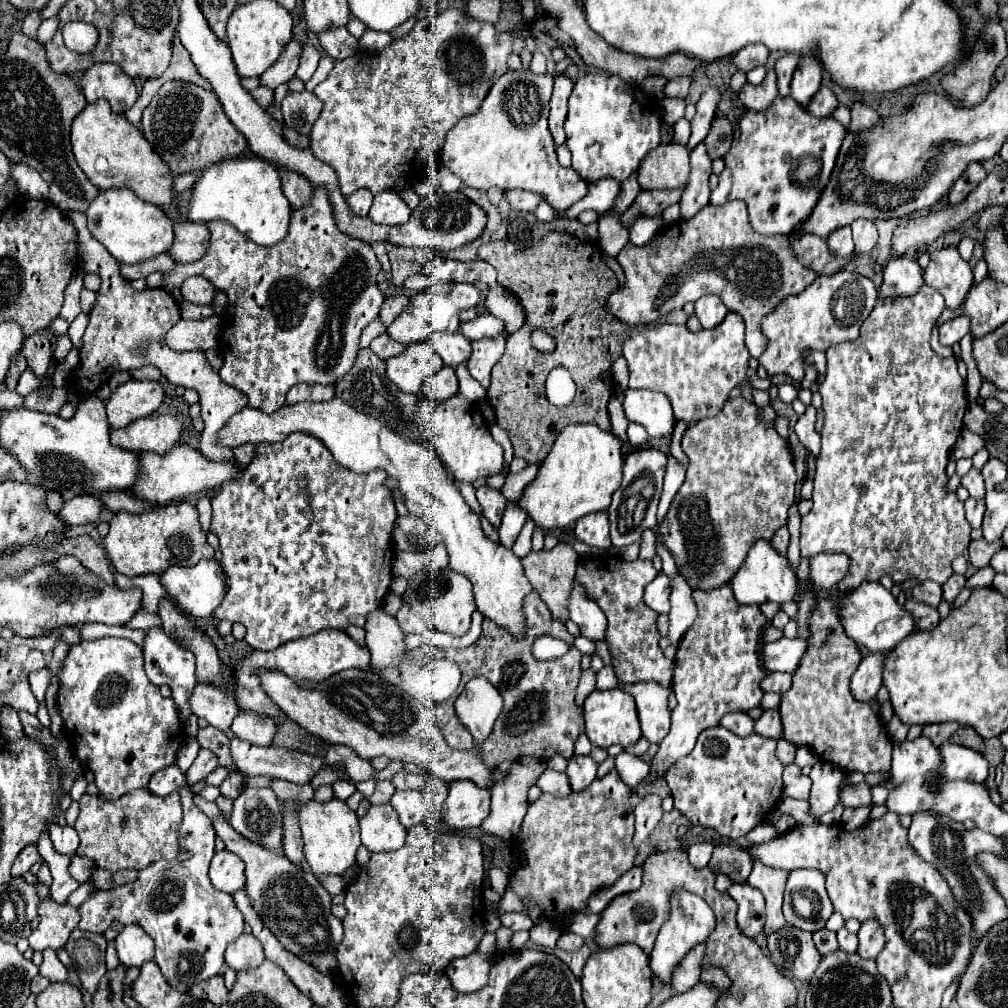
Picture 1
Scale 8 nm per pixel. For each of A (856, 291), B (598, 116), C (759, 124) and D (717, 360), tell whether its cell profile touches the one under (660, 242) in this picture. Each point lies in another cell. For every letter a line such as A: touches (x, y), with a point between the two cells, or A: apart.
A: touches (774, 309)
B: apart
C: touches (734, 200)
D: touches (745, 331)

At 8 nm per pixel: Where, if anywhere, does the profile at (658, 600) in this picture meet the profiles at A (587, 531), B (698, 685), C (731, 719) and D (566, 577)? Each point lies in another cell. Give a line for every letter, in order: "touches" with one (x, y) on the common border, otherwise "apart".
A: apart
B: apart
C: apart
D: apart

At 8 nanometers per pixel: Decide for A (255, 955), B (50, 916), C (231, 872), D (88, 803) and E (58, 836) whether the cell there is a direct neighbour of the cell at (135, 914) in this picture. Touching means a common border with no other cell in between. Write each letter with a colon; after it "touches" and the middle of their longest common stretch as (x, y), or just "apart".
A: touches (227, 947)
B: touches (78, 918)
C: touches (210, 879)
D: touches (178, 837)
E: apart

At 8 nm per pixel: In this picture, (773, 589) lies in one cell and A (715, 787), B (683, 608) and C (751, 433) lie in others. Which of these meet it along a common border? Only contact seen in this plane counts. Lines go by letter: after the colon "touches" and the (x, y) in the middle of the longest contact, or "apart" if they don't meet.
A: apart
B: apart
C: touches (747, 556)

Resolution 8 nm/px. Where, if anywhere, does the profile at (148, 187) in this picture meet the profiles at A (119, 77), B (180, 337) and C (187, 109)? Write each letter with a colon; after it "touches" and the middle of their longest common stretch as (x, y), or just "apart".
A: touches (109, 105)
B: apart
C: touches (156, 153)

